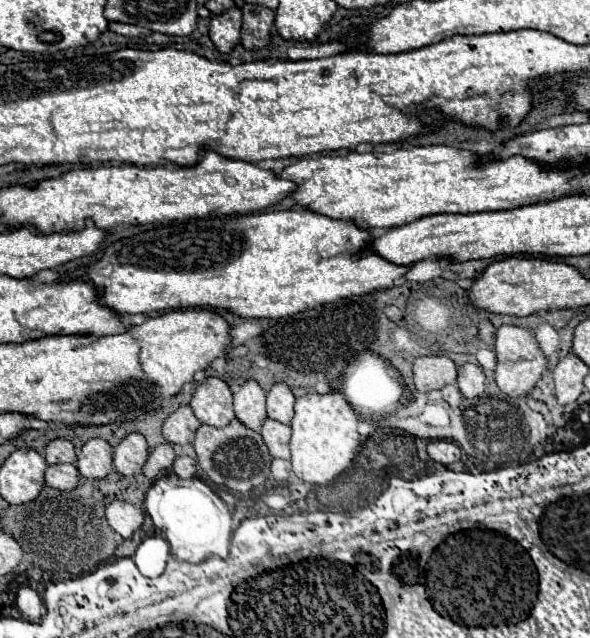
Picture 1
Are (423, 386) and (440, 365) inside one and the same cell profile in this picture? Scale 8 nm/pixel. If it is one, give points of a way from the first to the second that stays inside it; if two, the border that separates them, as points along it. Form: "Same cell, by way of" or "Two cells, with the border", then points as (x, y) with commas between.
Same cell, by way of (432, 376)

